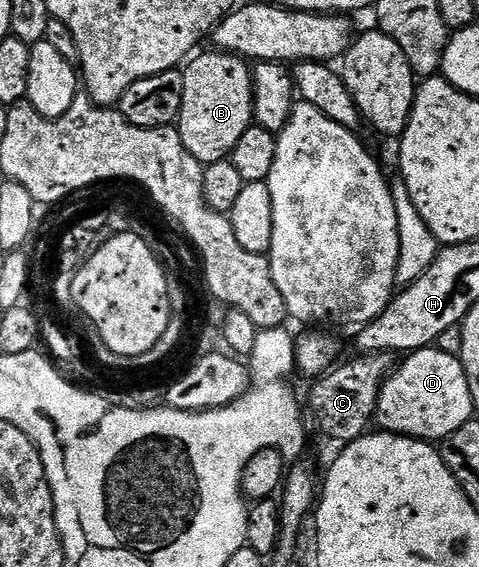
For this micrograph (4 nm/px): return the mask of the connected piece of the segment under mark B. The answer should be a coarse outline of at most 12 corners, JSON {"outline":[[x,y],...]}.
{"outline":[[234,53],[183,70],[180,138],[205,167],[254,124],[252,69]]}

